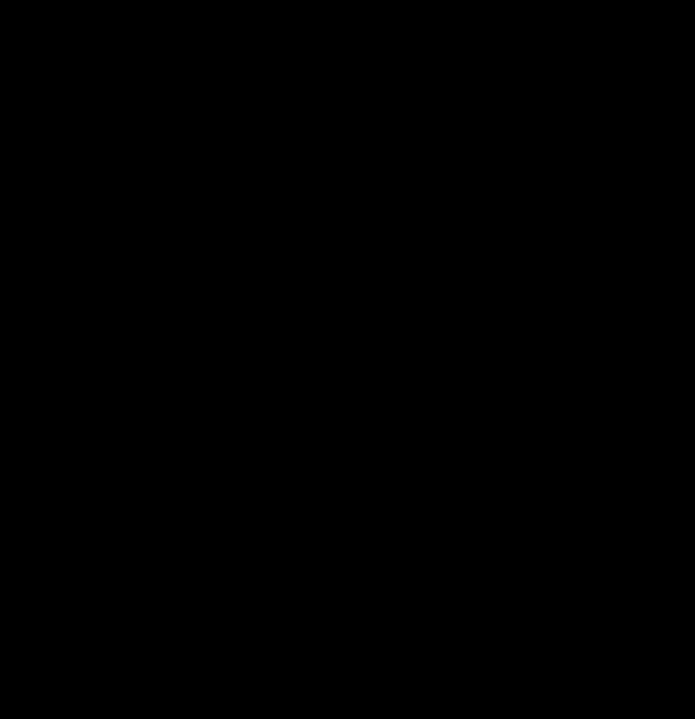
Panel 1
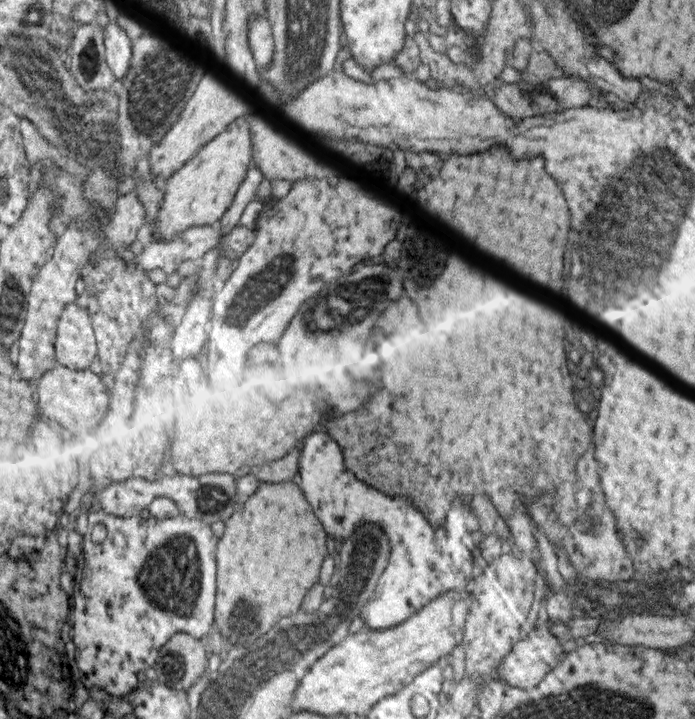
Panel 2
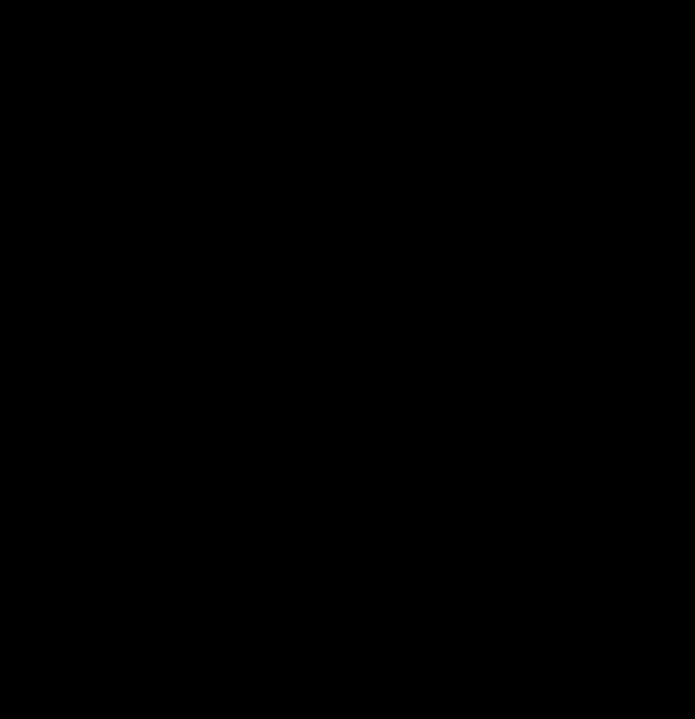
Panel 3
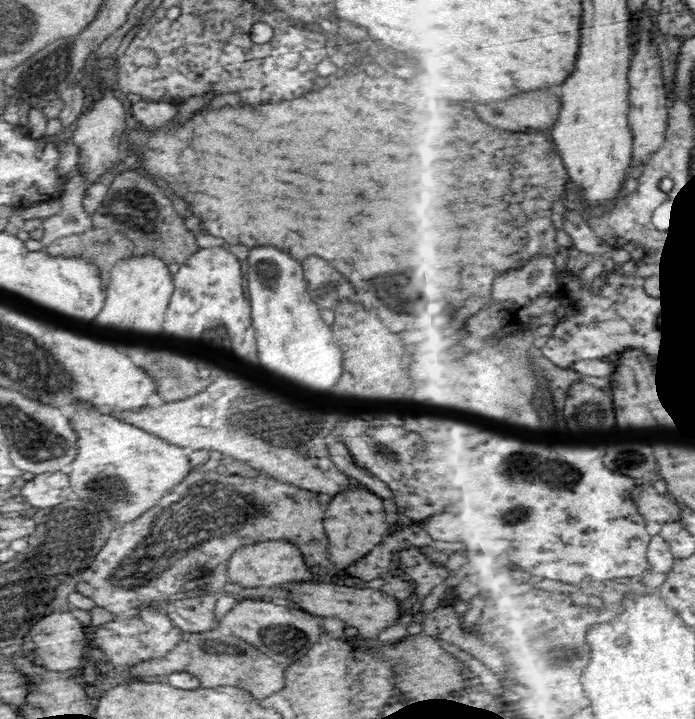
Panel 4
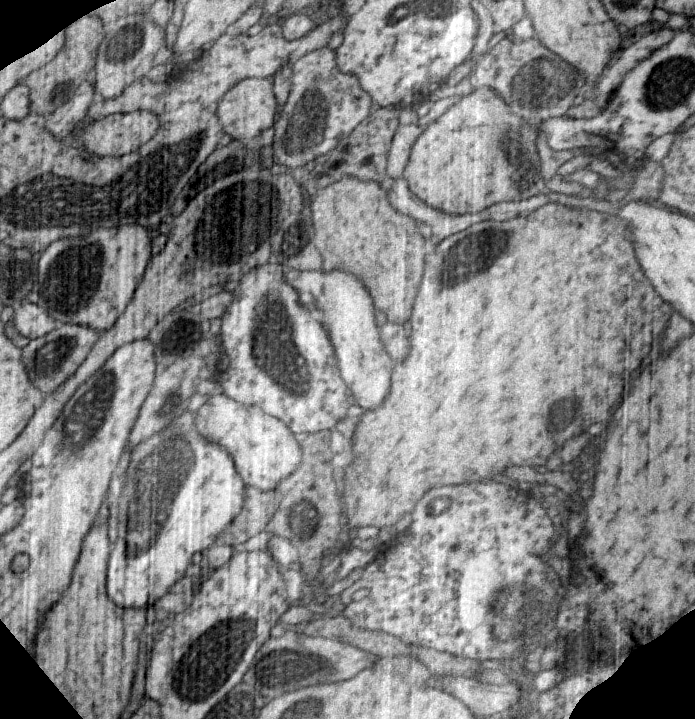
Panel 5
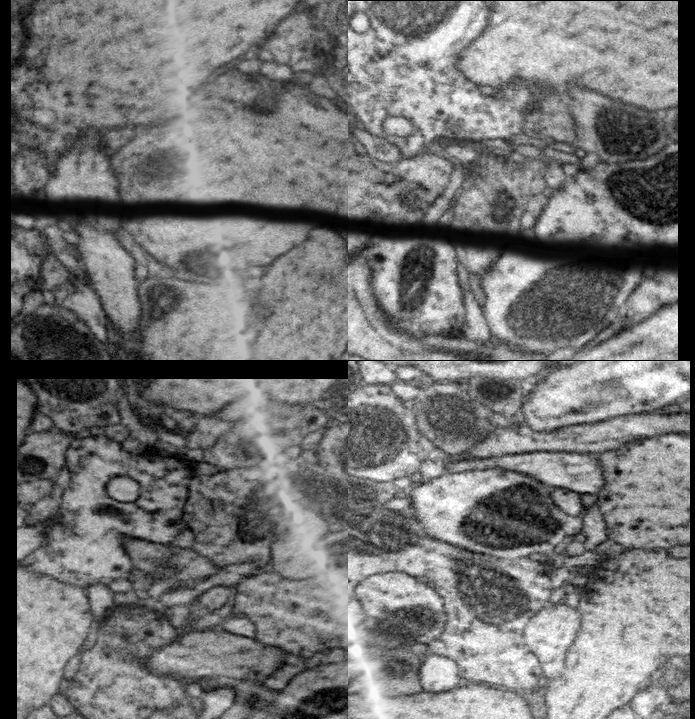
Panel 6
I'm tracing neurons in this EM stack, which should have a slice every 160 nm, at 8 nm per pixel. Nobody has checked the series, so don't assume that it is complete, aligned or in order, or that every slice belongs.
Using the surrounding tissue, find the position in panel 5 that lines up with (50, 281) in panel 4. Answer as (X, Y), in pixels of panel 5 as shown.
(194, 513)

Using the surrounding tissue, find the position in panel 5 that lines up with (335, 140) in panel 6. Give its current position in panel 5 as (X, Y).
(492, 430)

